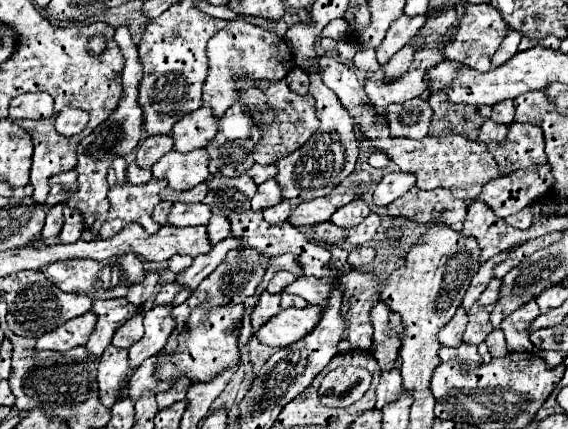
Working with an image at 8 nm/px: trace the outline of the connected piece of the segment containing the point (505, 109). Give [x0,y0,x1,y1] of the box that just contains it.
[492,99,514,125]

